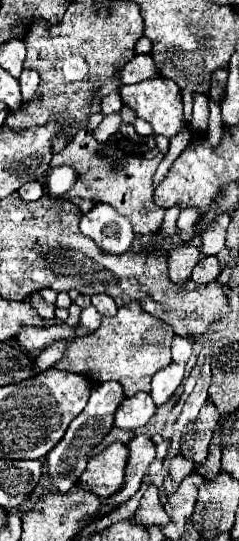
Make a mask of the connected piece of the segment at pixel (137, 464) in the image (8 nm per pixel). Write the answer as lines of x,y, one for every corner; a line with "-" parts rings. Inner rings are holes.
137,434
135,438
131,438
127,448
129,448
129,460
127,460
127,468
125,468
123,488
117,494
113,494
107,502
103,502
101,510
95,516
85,518
85,524
109,514
111,510
115,510
121,504
125,504
139,490
141,478
147,474
147,468
155,458
155,444
151,442
151,438
147,434

